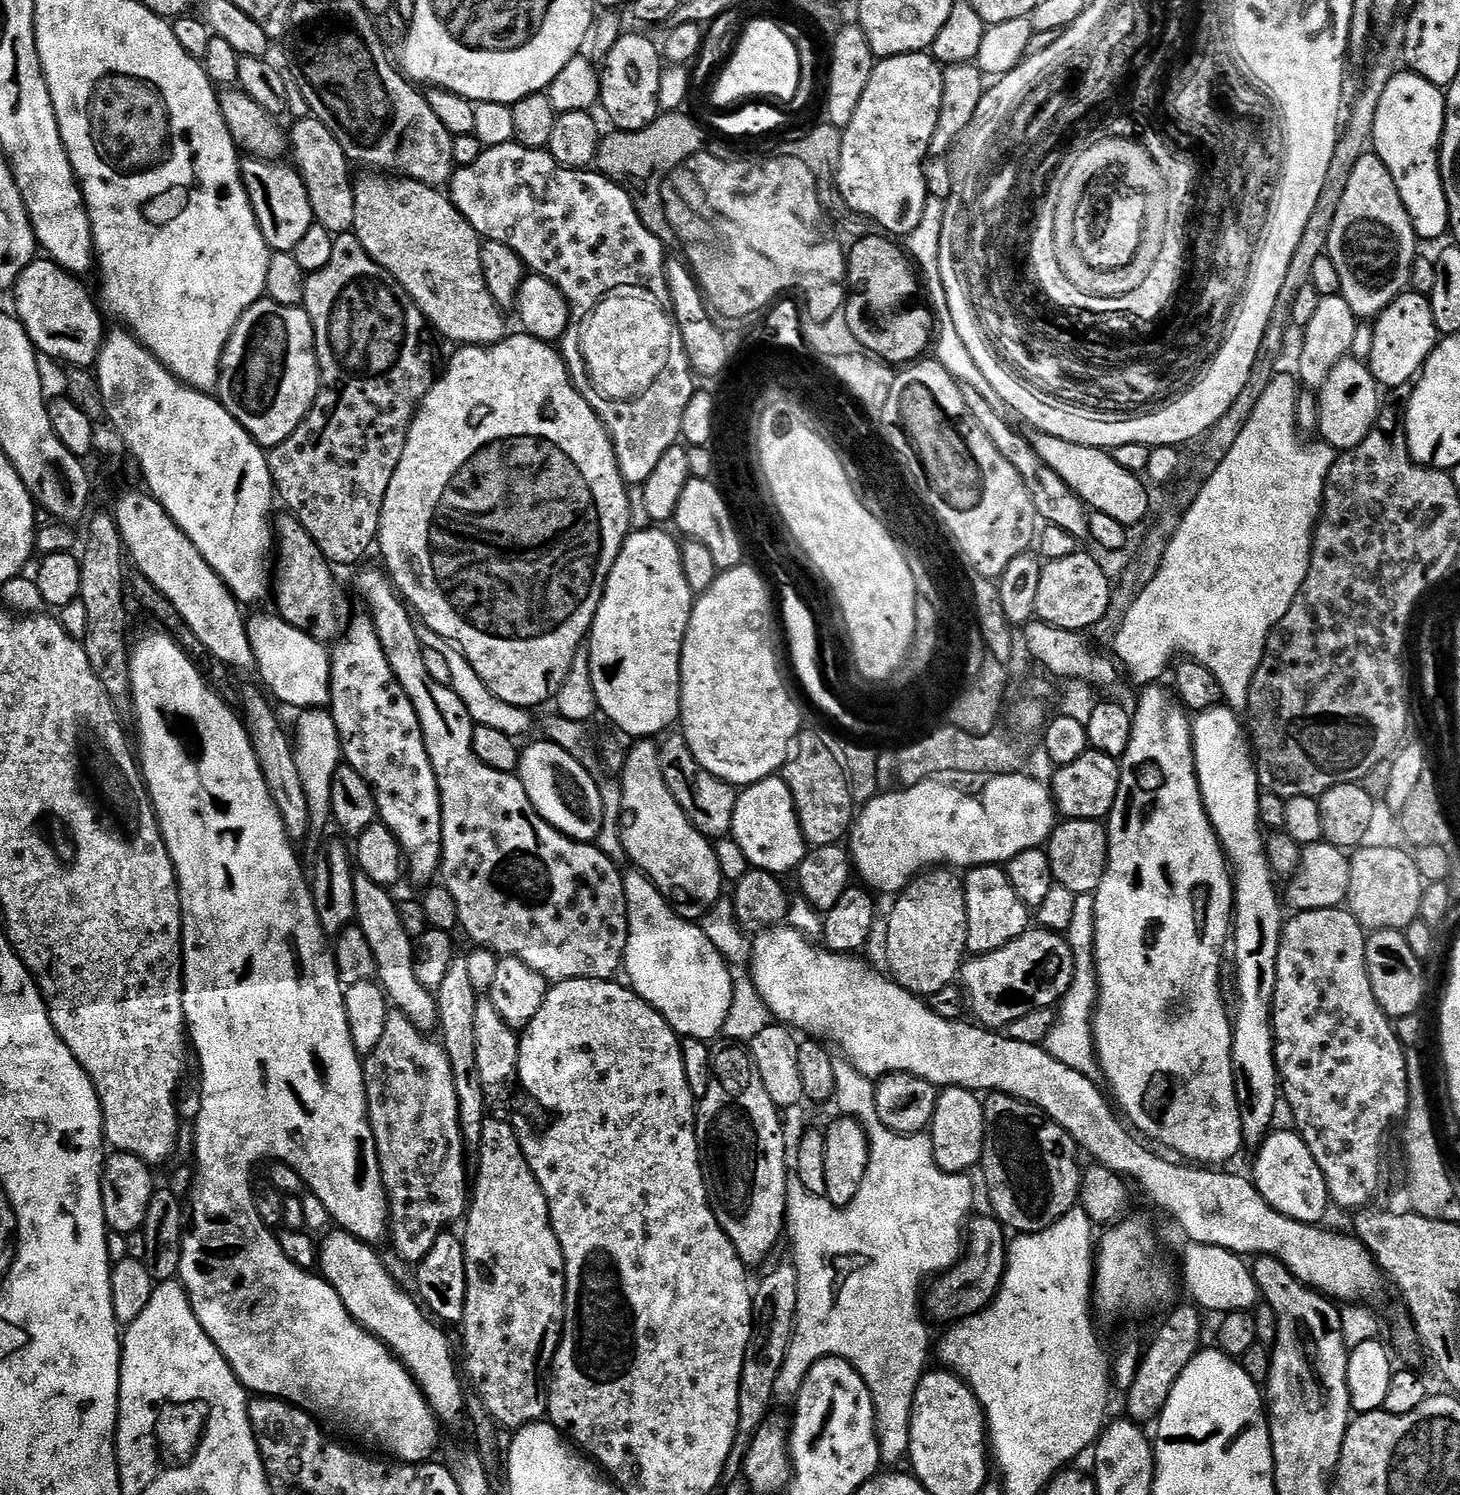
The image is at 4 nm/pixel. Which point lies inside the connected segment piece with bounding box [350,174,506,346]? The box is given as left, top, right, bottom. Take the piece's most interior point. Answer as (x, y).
(409, 230)

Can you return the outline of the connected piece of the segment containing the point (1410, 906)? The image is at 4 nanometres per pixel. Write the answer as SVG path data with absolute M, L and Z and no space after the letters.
M1361 845L1355 849L1349 859L1349 878L1347 905L1350 907L1352 916L1360 926L1367 931L1376 931L1382 928L1399 928L1405 930L1410 923L1419 919L1421 899L1425 890L1422 882L1421 869L1415 862L1413 855L1392 846Z

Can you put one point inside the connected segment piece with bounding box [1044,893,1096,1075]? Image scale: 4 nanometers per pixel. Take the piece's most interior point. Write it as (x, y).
(1069, 1040)

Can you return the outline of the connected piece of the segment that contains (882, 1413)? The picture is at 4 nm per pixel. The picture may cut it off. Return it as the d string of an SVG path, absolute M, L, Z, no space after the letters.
M855 1079L849 1082L848 1088L856 1100L845 1102L843 1115L863 1121L862 1128L870 1145L870 1159L864 1169L864 1179L852 1193L852 1201L837 1206L829 1202L827 1195L815 1196L802 1187L789 1191L786 1197L786 1240L788 1236L792 1243L790 1256L796 1265L797 1304L790 1342L776 1383L780 1386L803 1384L810 1367L828 1356L848 1360L872 1395L876 1411L876 1442L880 1447L881 1461L887 1465L896 1464L908 1456L912 1394L925 1371L928 1352L930 1356L928 1328L924 1325L925 1317L920 1305L922 1285L929 1278L947 1272L961 1259L962 1229L973 1211L972 1184L967 1175L943 1172L936 1165L932 1141L927 1135L904 1136L901 1132L891 1132L873 1118L871 1103L860 1101L866 1096L865 1081Z

